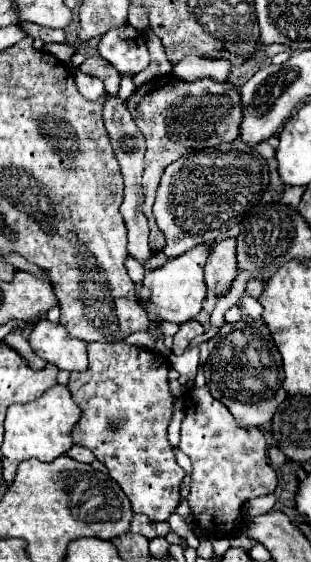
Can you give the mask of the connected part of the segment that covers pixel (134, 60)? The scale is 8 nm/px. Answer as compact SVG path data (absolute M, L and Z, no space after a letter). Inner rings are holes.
M130 24L108 30L100 42L98 52L106 58L120 74L138 74L150 64L148 48L144 40L136 40L138 30Z

